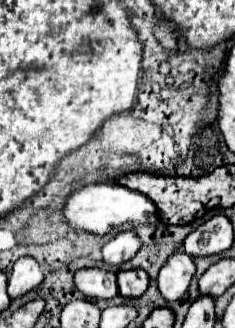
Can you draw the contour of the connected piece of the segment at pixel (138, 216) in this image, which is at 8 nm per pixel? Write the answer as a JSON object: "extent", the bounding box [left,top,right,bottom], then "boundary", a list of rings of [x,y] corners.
{"extent":[63,184,157,234],"boundary":[[[89,184],[73,190],[63,204],[63,218],[71,228],[91,232],[91,234],[107,234],[119,224],[157,224],[157,210],[149,198],[117,184]]]}

